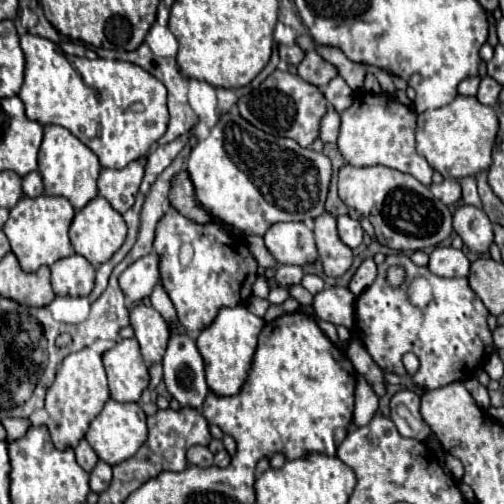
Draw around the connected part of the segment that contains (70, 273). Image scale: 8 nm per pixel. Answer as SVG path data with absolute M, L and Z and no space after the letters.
M70 255L52 267L52 289L58 297L86 297L94 287L96 269L82 257Z

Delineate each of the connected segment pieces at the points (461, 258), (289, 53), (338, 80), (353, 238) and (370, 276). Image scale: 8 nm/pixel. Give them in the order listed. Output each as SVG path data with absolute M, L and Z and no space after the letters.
M436 247L430 253L428 269L440 277L466 277L470 271L470 261L460 249Z
M280 45L280 59L286 61L286 63L292 63L292 65L298 65L304 57L304 51L298 47L298 45L292 45L292 47L286 47L286 45Z
M340 75L334 77L334 79L328 83L324 95L326 95L328 103L330 103L338 113L346 111L346 107L350 107L350 103L354 101L354 91L346 85L346 81L344 81Z
M342 215L336 221L338 221L338 235L340 235L340 239L348 247L356 249L362 243L362 235L364 235L364 231L360 227L360 221L356 221L356 219L348 217L348 215Z
M364 259L364 263L358 267L358 271L354 273L348 289L354 293L354 295L360 295L376 277L376 263L372 259Z

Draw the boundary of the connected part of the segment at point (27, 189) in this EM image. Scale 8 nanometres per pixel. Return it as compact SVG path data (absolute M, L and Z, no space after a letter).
M32 171L28 173L24 179L22 179L22 189L24 189L24 195L34 199L38 195L44 193L44 185L42 185L42 177L38 171Z

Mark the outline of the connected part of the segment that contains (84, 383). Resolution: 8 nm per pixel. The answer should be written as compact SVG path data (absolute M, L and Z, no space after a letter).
M90 347L70 353L62 361L56 373L56 379L46 395L46 411L48 411L46 427L50 431L52 443L60 451L64 451L66 447L74 449L80 443L80 439L86 435L90 421L102 411L108 399L110 399L110 391L108 391L106 373L102 367L102 355L94 353Z

